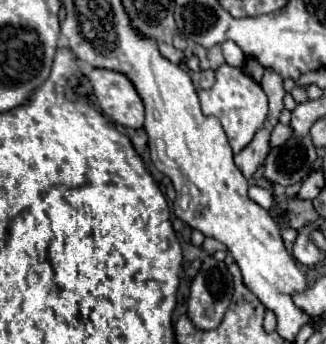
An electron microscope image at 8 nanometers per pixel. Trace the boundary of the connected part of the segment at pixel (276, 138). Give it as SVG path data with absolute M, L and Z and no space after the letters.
M276 124L274 130L272 130L272 134L270 134L270 148L278 148L278 146L282 146L290 136L292 136L290 126Z

